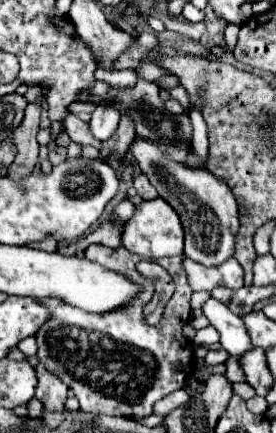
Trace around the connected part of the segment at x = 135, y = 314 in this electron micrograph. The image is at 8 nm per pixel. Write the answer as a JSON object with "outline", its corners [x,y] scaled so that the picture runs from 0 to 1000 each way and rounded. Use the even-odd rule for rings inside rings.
{"outline":[[[598,594],[576,598],[576,610],[612,626],[634,654],[634,677],[598,704],[598,723],[576,751],[533,751],[518,737],[518,704],[540,691],[533,681],[554,677],[547,649],[504,654],[518,672],[496,686],[482,686],[467,704],[446,704],[431,714],[380,718],[380,723],[315,723],[199,686],[127,691],[141,704],[156,704],[178,718],[178,741],[163,741],[127,774],[134,801],[141,801],[134,829],[141,838],[163,843],[178,861],[199,861],[250,898],[272,903],[272,917],[286,921],[301,949],[373,954],[373,958],[453,958],[453,963],[547,958],[562,926],[591,921],[620,903],[656,898],[670,889],[670,875],[685,871],[685,829],[692,829],[692,857],[699,857],[699,801],[685,806],[685,788],[663,774],[663,755],[678,751],[692,727],[685,686],[699,672],[685,667],[670,621],[656,621],[656,594]]]}

